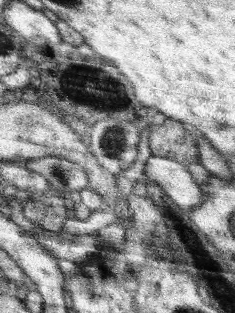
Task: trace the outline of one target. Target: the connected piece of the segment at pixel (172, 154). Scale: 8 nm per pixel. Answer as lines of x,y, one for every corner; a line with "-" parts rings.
168,118
162,125
151,125
149,146
152,155
171,158
188,166
199,163
199,138
200,134

